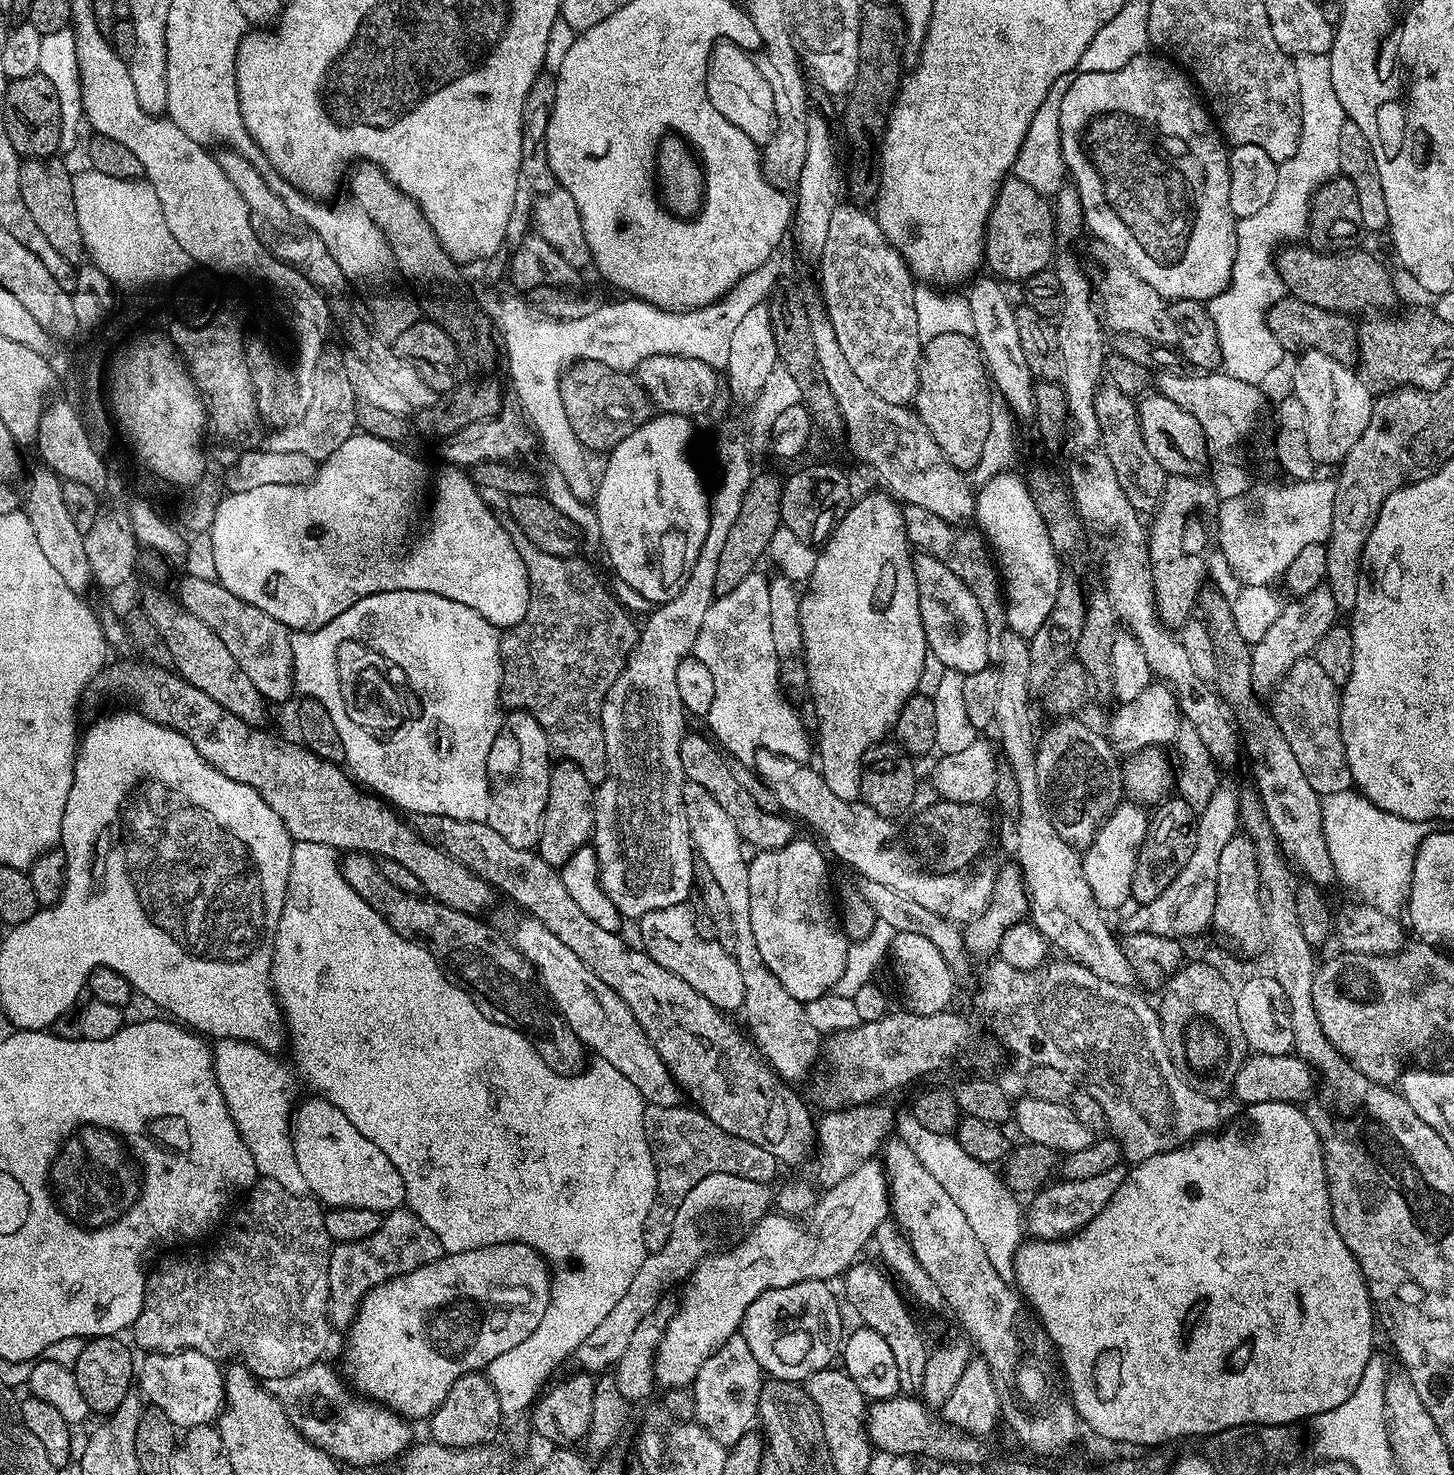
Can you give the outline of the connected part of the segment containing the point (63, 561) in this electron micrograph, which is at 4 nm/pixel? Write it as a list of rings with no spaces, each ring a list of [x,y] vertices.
[[[37,466],[28,480],[28,489],[24,492],[24,504],[22,510],[26,518],[30,518],[30,526],[34,526],[34,535],[38,538],[38,547],[42,554],[50,561],[50,566],[62,574],[62,582],[70,586],[70,590],[81,594],[87,593],[88,584],[93,583],[90,570],[90,558],[86,558],[86,546],[84,545],[85,533],[74,526],[70,519],[70,513],[62,499],[62,481],[50,468]]]

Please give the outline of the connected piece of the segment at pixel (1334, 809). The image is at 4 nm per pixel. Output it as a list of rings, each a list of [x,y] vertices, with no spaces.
[[[1356,790],[1325,796],[1320,805],[1324,837],[1330,850],[1330,862],[1334,862],[1336,880],[1353,888],[1367,907],[1399,917],[1405,911],[1408,891],[1412,888],[1416,851],[1434,831],[1433,825],[1426,820],[1407,820],[1390,814]]]

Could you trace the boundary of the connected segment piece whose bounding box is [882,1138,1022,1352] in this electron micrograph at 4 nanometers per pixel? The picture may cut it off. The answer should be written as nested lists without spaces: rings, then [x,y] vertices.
[[[899,1138],[893,1141],[893,1144],[885,1143],[882,1148],[882,1165],[884,1174],[888,1177],[890,1212],[900,1231],[911,1244],[914,1260],[921,1264],[926,1274],[941,1288],[942,1298],[945,1299],[947,1307],[951,1311],[956,1311],[965,1328],[963,1331],[977,1349],[988,1348],[988,1352],[992,1352],[992,1348],[996,1348],[996,1352],[1000,1352],[1000,1344],[1016,1344],[1015,1335],[1021,1323],[1017,1314],[1018,1306],[1022,1302],[1021,1295],[1016,1288],[1012,1289],[1013,1285],[1009,1281],[1000,1277],[994,1266],[990,1266],[990,1258],[986,1258],[978,1238],[974,1238],[974,1230],[970,1230],[966,1214],[962,1214],[962,1210],[954,1206],[954,1198],[950,1198],[950,1194],[942,1190],[942,1185],[933,1178],[930,1170],[926,1170],[926,1166],[918,1162],[910,1146],[906,1146]]]

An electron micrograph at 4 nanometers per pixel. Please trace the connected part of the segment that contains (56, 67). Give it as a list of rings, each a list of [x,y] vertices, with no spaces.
[[[71,29],[56,31],[54,34],[41,37],[41,53],[38,54],[37,73],[47,78],[58,95],[59,108],[57,111],[56,144],[51,152],[37,155],[36,153],[22,152],[19,148],[9,146],[12,150],[14,161],[16,161],[16,185],[21,186],[21,170],[29,168],[29,165],[40,165],[50,167],[55,162],[61,162],[63,153],[70,151],[78,136],[78,126],[82,124],[82,109],[80,102],[80,75],[77,73],[76,37]]]

